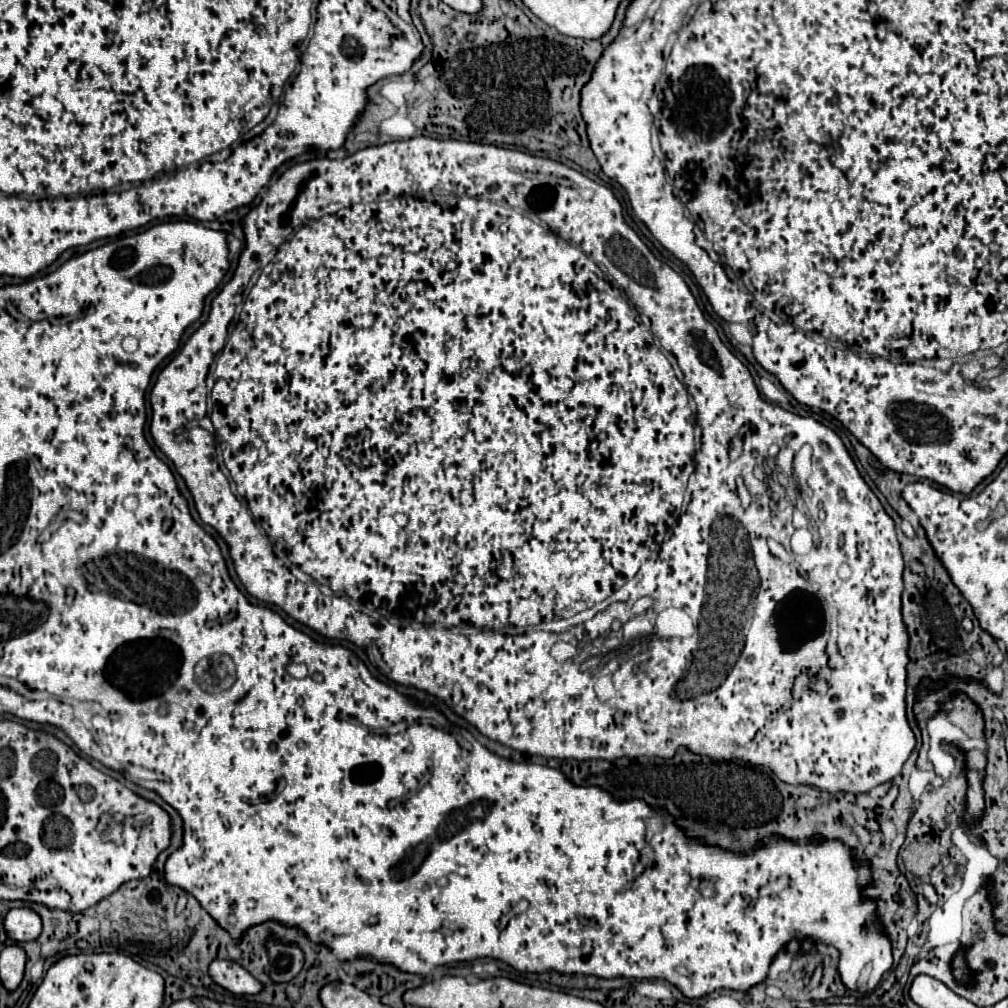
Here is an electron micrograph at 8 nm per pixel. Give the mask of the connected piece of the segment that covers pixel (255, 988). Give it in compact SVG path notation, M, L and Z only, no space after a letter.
M214 959L210 963L208 972L216 984L222 985L230 993L254 995L262 991L262 984L236 961Z

